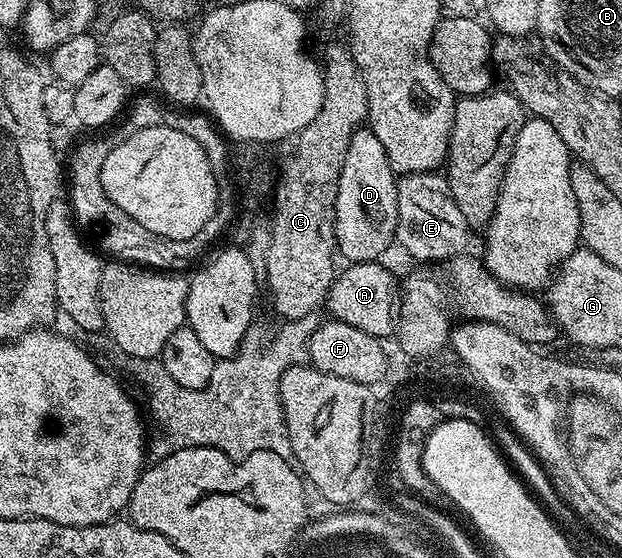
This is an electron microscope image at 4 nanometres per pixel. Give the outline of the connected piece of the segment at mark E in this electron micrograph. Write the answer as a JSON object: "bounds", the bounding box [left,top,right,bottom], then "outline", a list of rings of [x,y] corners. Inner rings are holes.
{"bounds":[395,173,470,262],"outline":[[[441,173],[403,174],[397,184],[395,243],[410,255],[439,262],[459,257],[468,242],[470,227],[451,196],[450,182]]]}

